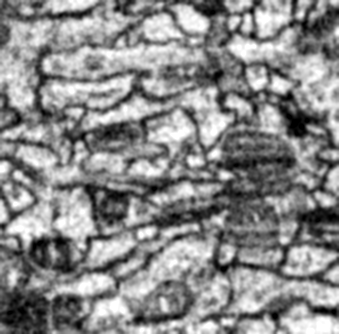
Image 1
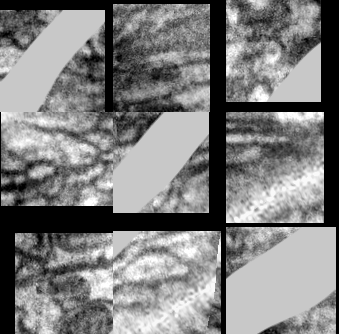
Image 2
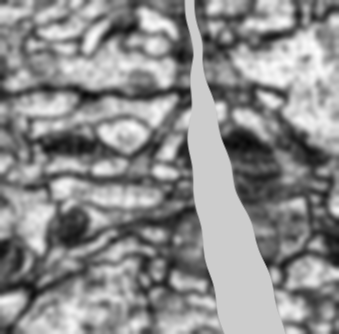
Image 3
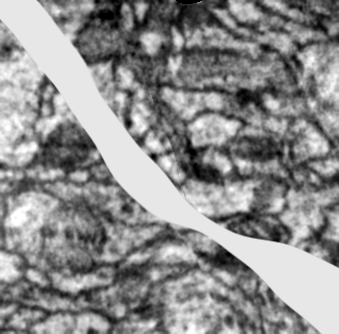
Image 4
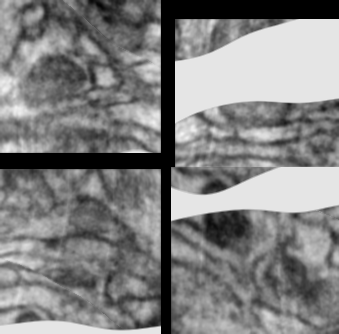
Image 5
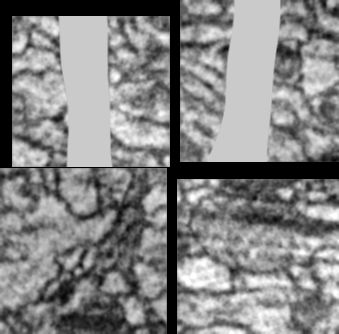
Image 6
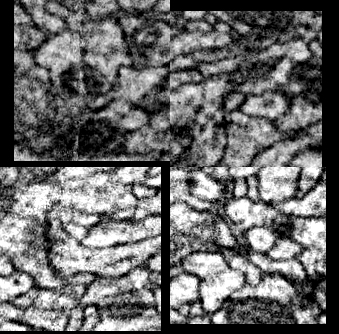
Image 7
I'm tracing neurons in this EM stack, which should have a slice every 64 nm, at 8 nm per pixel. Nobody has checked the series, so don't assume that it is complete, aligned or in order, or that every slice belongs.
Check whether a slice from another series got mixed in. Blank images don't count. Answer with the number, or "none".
none

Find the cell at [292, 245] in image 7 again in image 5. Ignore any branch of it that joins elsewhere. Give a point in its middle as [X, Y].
[35, 15]

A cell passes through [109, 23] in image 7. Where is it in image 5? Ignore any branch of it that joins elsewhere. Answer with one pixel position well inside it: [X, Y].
[269, 221]

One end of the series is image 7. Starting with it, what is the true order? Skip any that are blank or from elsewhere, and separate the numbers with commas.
7, 1, 6, 3, 5, 4, 2

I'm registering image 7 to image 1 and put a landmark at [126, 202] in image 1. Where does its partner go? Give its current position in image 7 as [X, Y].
[154, 33]

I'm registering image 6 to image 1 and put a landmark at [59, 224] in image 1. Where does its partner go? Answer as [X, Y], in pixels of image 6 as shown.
[330, 76]

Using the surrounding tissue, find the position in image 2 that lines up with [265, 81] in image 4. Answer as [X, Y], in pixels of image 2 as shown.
[147, 57]

